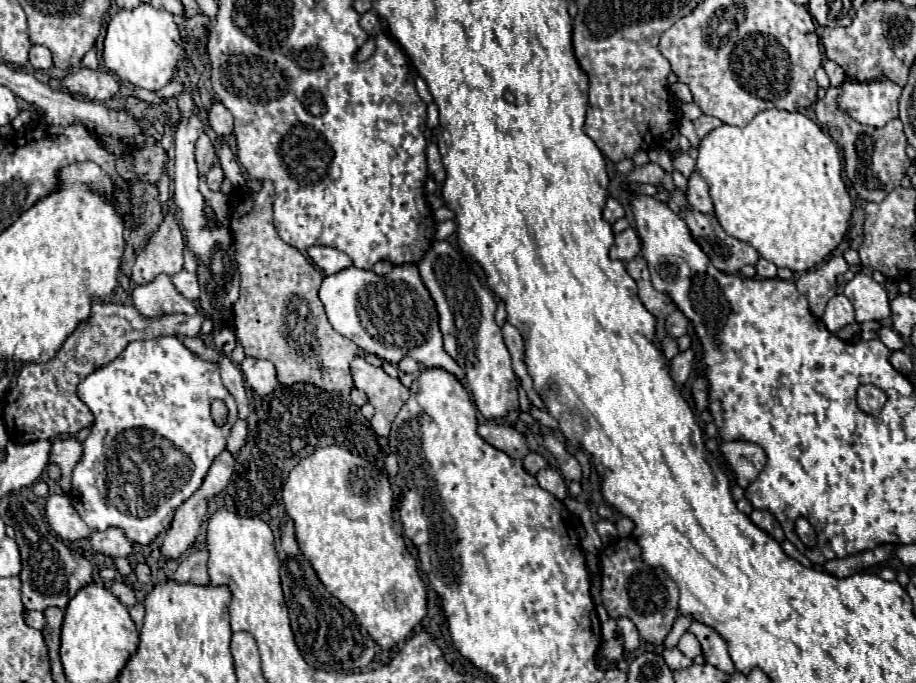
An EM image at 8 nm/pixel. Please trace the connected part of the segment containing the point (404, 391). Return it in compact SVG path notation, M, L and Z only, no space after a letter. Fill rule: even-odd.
M362 357L352 361L352 377L354 385L366 393L368 403L376 409L374 417L370 419L374 433L386 437L400 407L408 401L410 389L404 387L400 379L392 379L388 373L384 373L384 369L372 367Z

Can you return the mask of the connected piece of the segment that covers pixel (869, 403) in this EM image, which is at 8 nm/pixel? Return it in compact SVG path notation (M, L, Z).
M862 385L858 389L858 407L862 411L876 415L884 407L884 403L886 403L886 395L882 389L876 389L872 385Z

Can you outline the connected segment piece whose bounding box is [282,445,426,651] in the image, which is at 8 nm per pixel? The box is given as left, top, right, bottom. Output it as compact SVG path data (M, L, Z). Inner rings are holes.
M336 445L316 449L312 455L304 457L290 471L282 489L284 511L294 521L300 551L316 571L318 579L330 595L340 599L360 619L372 639L388 651L396 651L426 617L426 587L418 575L414 557L408 555L404 539L394 531L392 501L394 493L388 477L366 459Z

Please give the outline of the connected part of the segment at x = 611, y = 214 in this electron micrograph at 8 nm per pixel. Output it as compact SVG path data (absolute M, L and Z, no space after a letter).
M610 197L610 199L608 199L608 203L606 203L606 209L604 209L604 219L606 219L606 221L610 221L610 223L614 223L614 221L618 221L618 219L620 219L620 217L624 217L624 215L626 215L624 205L622 205L618 199Z

